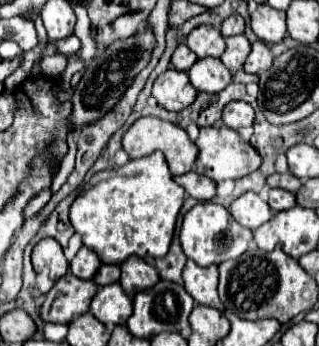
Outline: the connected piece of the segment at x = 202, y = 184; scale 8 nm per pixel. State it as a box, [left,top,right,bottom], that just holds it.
[174,171,216,201]

